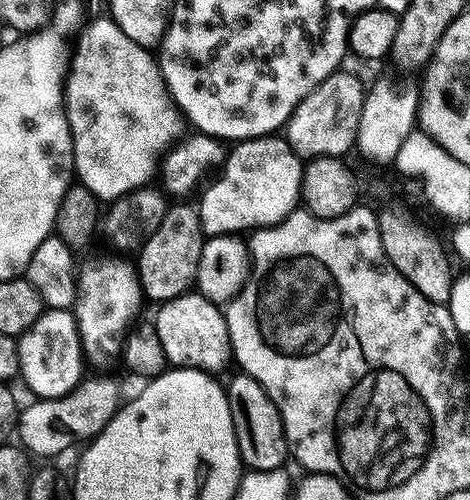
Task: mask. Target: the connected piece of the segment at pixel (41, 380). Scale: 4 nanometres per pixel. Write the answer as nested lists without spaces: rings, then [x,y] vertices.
[[[46,308],[27,332],[17,341],[19,377],[37,399],[66,397],[83,380],[81,365],[81,336],[77,330],[76,316],[68,309]]]

